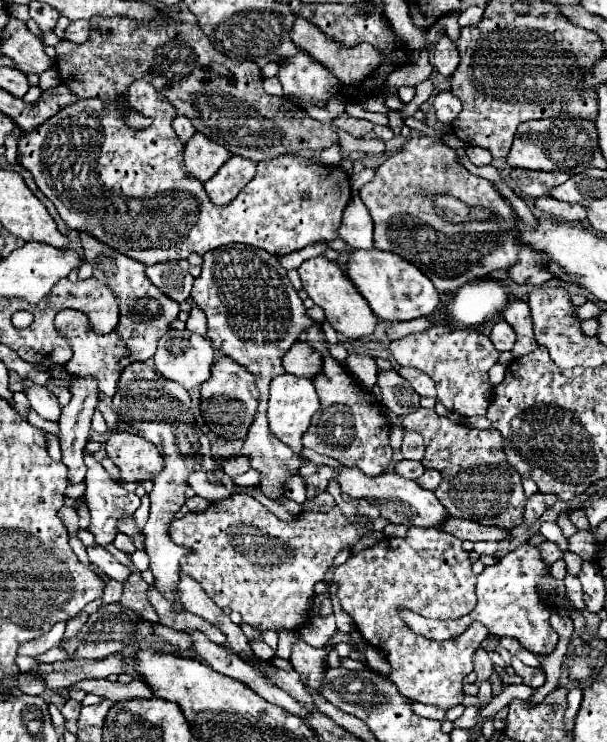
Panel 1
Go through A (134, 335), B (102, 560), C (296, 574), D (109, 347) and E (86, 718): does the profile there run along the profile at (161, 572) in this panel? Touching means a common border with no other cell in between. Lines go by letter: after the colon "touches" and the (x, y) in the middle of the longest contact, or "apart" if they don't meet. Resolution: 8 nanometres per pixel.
A: touches (133, 362)
B: apart
C: touches (175, 543)
D: touches (116, 384)
E: apart

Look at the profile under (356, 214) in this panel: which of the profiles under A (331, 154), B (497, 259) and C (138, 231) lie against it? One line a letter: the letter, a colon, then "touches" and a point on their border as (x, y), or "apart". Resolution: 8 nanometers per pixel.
A: apart
B: touches (369, 216)
C: touches (343, 213)

